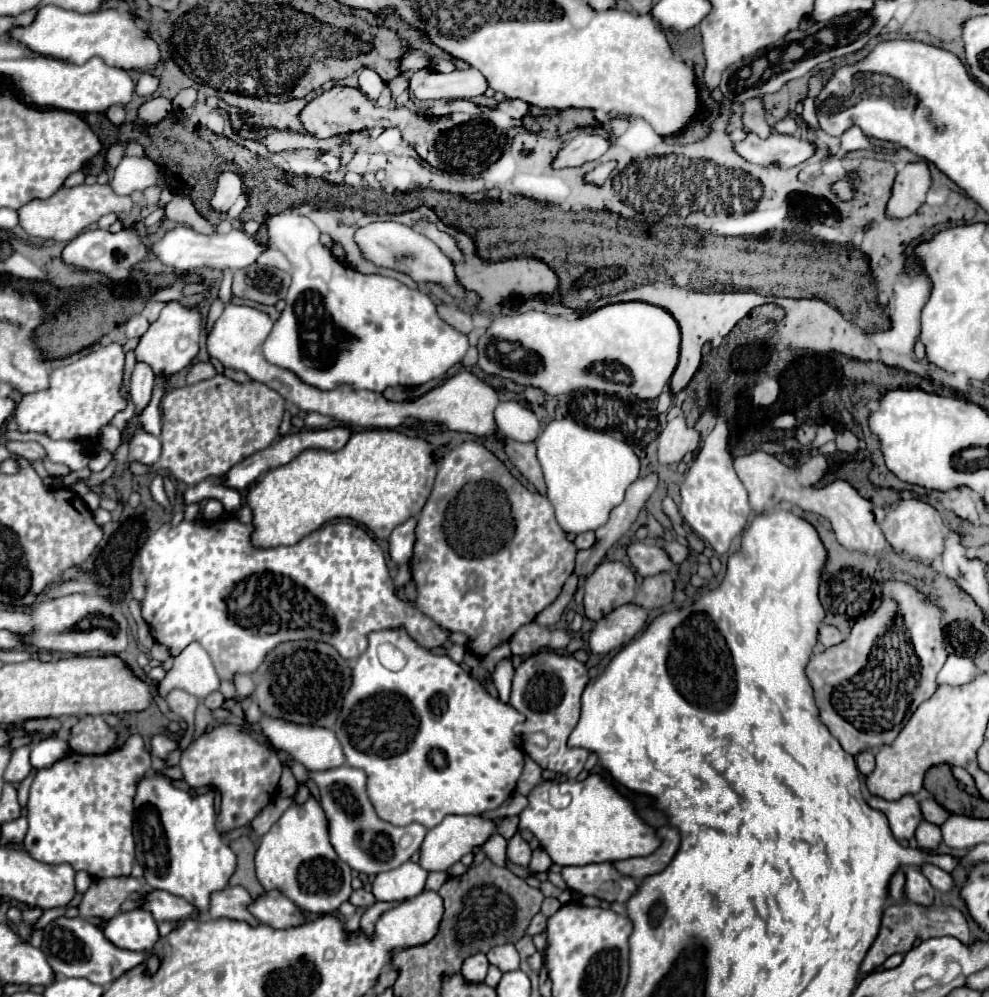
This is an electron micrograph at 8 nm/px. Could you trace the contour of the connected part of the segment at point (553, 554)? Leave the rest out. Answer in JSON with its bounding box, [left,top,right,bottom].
[409,440,577,658]

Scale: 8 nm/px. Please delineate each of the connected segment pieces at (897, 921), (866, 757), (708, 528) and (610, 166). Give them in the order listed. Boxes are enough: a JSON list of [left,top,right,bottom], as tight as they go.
[[861,900,969,974],[855,752,875,776],[679,420,751,554],[583,162,617,186]]

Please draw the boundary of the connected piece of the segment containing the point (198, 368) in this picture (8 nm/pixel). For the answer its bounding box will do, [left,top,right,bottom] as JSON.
[187,362,217,384]

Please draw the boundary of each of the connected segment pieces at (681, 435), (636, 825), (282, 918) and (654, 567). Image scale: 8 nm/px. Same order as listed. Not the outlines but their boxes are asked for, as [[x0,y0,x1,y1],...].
[[657,416,699,464],[519,774,659,864],[247,890,303,928],[627,542,671,576]]

